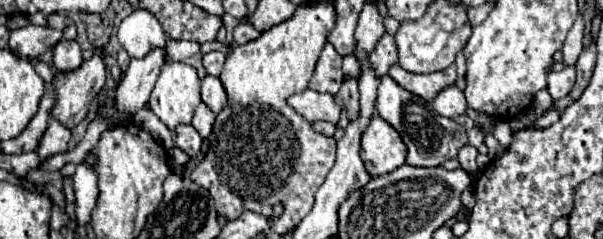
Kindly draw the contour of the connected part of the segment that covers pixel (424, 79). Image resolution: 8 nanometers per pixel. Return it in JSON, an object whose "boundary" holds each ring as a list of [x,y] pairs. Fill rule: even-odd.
{"boundary":[[[394,64],[388,74],[398,84],[402,84],[402,88],[406,88],[408,92],[414,92],[416,96],[424,98],[426,102],[432,102],[440,90],[444,90],[456,82],[456,66],[454,64],[440,72],[432,72],[432,74],[412,74],[412,72],[402,70],[398,64]]]}

